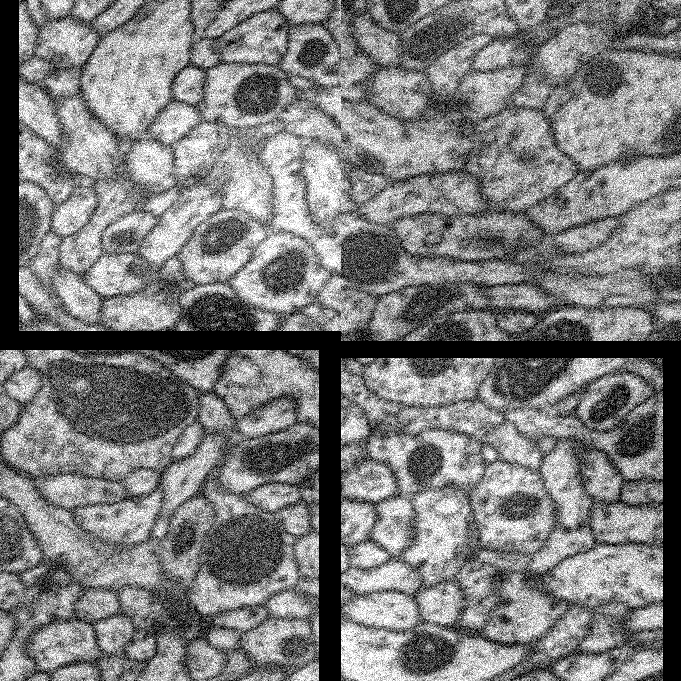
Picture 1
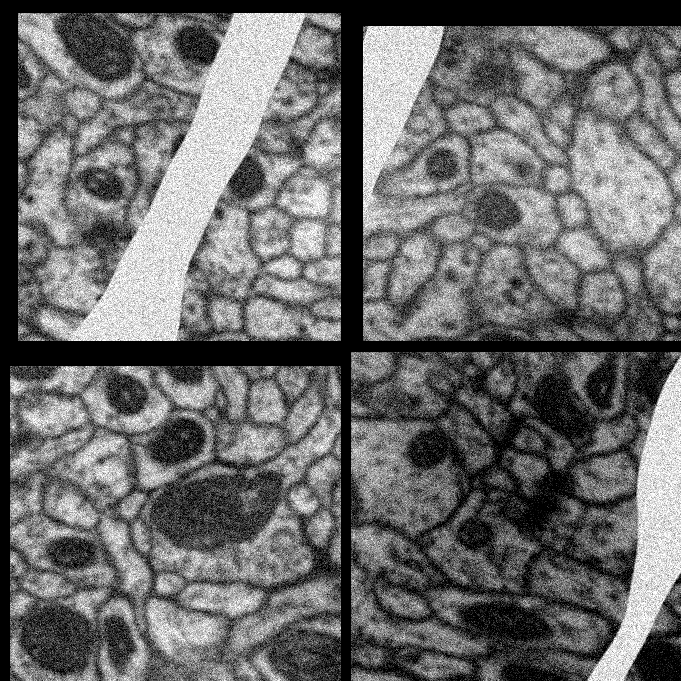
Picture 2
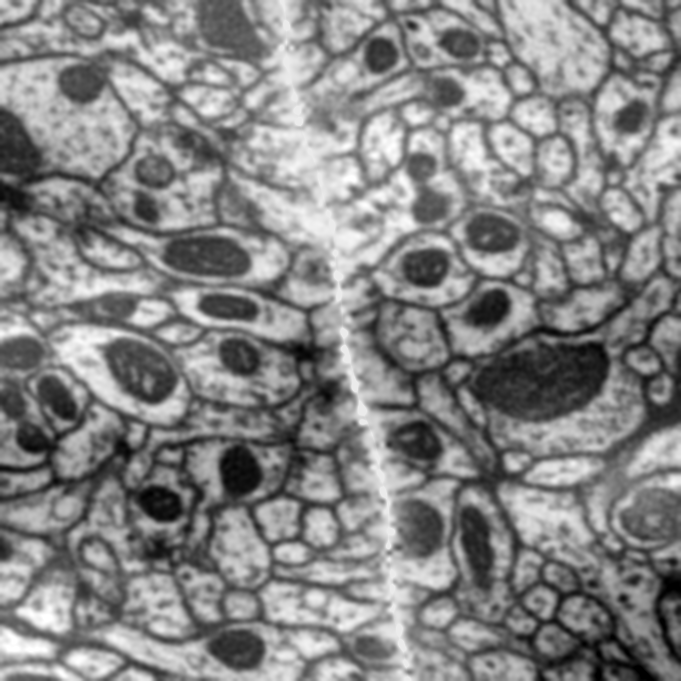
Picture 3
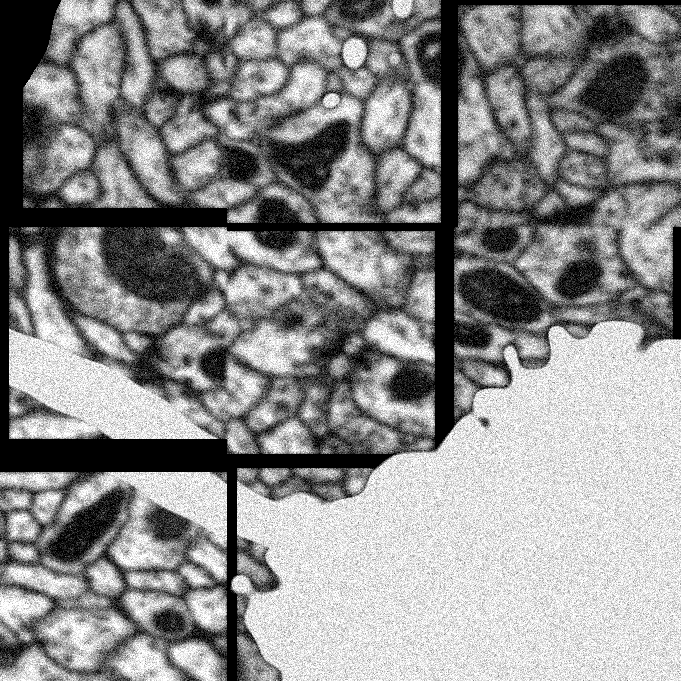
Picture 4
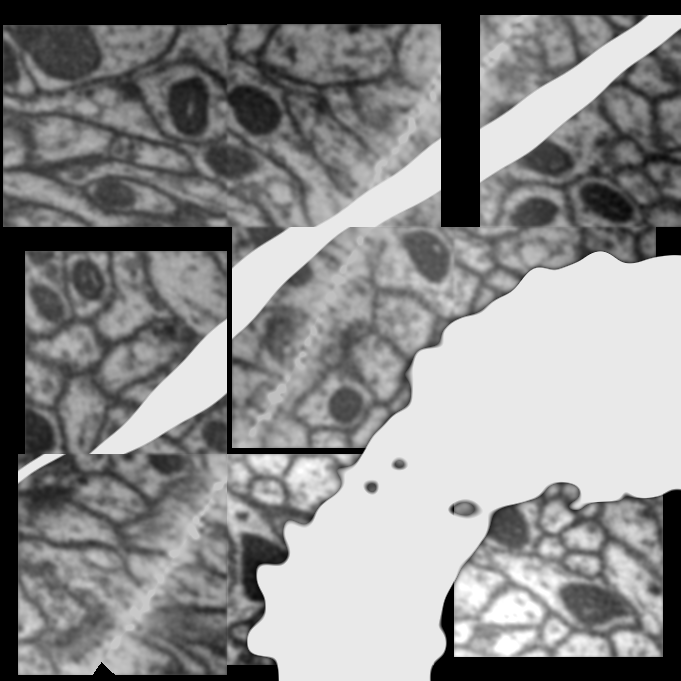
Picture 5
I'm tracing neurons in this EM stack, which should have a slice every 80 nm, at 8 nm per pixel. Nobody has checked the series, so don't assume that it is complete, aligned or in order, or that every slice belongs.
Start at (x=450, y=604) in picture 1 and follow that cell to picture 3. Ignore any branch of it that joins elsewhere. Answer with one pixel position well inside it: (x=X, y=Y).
(x=238, y=605)

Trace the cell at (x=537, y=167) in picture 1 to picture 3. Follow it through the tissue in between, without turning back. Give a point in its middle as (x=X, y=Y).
(x=169, y=183)

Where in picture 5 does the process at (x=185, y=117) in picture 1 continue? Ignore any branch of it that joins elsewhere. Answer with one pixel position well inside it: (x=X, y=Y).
(x=647, y=75)

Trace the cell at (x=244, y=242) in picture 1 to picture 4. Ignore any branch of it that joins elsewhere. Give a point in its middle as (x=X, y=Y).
(x=228, y=173)

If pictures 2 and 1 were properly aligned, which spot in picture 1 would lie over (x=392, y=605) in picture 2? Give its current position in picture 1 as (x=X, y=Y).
(x=587, y=241)

